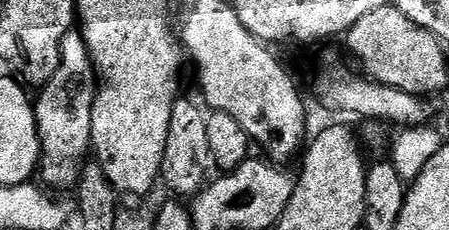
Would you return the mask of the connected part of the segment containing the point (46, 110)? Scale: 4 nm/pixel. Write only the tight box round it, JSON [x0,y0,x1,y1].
[34,33,96,191]

